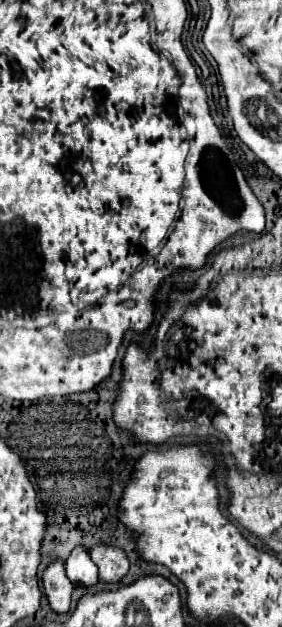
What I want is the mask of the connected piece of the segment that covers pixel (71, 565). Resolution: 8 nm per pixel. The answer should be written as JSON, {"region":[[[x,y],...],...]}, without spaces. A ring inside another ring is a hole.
{"region":[[[76,547],[66,561],[66,575],[74,587],[92,587],[98,583],[98,569],[92,563],[88,551],[84,547]]]}

